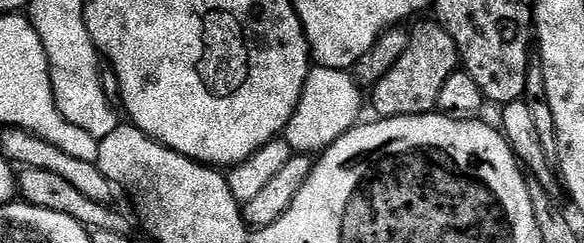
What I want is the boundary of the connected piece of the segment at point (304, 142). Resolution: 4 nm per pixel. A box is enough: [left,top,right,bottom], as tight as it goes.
[285,68,365,155]

